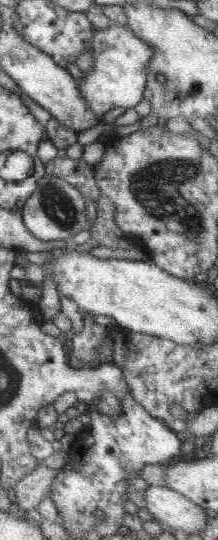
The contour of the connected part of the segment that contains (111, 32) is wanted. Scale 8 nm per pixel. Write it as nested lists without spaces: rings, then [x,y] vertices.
[[[109,21],[109,24],[104,31],[94,29],[90,44],[93,70],[83,74],[84,81],[77,83],[90,111],[101,119],[108,118],[114,112],[133,108],[141,100],[145,88],[146,68],[152,53],[152,48],[128,28],[112,21]]]

